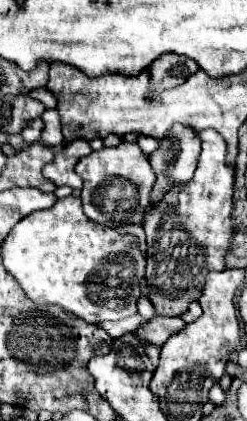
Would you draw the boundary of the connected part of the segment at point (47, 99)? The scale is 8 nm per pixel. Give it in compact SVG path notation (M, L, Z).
M41 87L41 89L31 89L29 95L31 95L33 99L37 99L37 101L41 101L47 109L55 109L55 105L57 105L55 97L53 97L45 87Z

